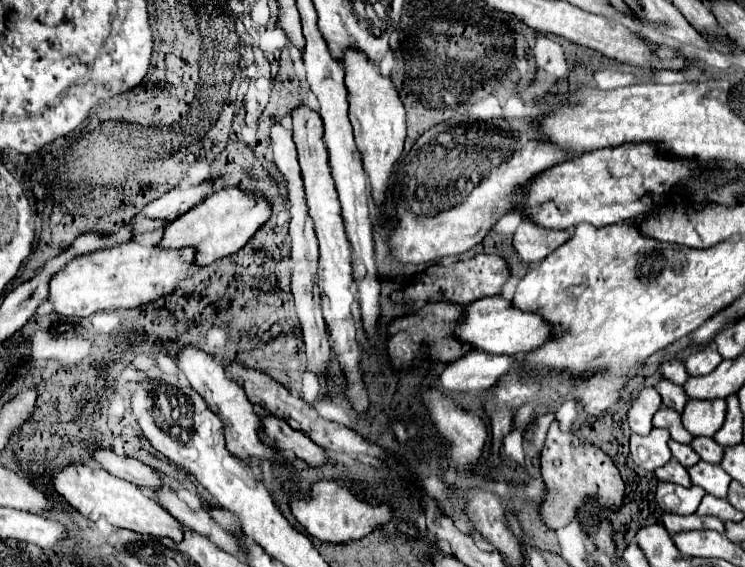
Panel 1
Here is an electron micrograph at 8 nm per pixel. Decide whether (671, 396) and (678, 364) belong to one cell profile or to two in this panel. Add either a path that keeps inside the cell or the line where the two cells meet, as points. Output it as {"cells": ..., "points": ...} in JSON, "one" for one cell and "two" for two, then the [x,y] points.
{"cells":"two","points":[[661,377],[673,381],[674,383],[676,383],[676,385],[684,386]]}

